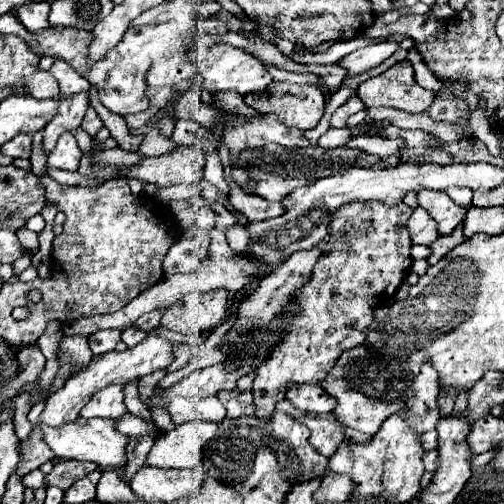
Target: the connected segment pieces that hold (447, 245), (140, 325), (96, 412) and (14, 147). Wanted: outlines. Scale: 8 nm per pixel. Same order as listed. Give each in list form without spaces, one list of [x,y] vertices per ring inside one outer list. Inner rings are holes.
[[[457,225],[457,227],[453,229],[451,235],[441,235],[441,237],[437,237],[437,239],[429,245],[431,255],[427,257],[427,263],[429,263],[429,265],[435,265],[435,263],[445,255],[445,253],[449,253],[453,247],[457,247],[457,245],[463,243],[463,241],[465,241],[463,227]]]
[[[159,307],[159,309],[155,309],[155,311],[151,311],[151,313],[143,313],[135,323],[133,323],[133,327],[137,327],[137,329],[143,329],[143,331],[149,331],[149,329],[155,329],[157,325],[159,325],[159,321],[161,321],[161,317],[163,317],[163,313],[167,311],[169,307]]]
[[[129,381],[125,383],[111,383],[105,389],[101,389],[99,393],[93,395],[93,399],[83,407],[81,417],[91,419],[91,417],[109,417],[109,419],[117,419],[123,413],[127,413],[125,405],[123,405],[123,389]]]
[[[19,133],[15,135],[11,141],[7,141],[3,147],[1,147],[1,153],[3,155],[9,155],[9,157],[29,157],[31,155],[31,133]]]

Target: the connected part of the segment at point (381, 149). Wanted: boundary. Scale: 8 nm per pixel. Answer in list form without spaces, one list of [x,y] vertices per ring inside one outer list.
[[[351,137],[347,141],[349,149],[359,149],[365,153],[373,153],[379,157],[389,157],[389,155],[399,155],[403,141],[399,139],[387,139],[387,137]]]

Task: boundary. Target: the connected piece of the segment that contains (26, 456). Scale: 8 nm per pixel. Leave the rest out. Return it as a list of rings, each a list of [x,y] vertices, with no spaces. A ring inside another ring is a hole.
[[[33,429],[29,441],[25,445],[19,445],[19,451],[21,451],[21,461],[15,471],[15,475],[19,477],[27,475],[33,469],[39,469],[45,461],[53,461],[53,453],[49,451],[47,445],[43,445],[39,429]]]

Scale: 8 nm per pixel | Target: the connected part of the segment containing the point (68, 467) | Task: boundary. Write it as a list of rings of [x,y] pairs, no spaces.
[[[57,461],[53,471],[45,477],[47,485],[57,485],[61,489],[69,489],[71,483],[77,479],[89,475],[93,469],[97,469],[95,463],[85,463],[85,461]]]

